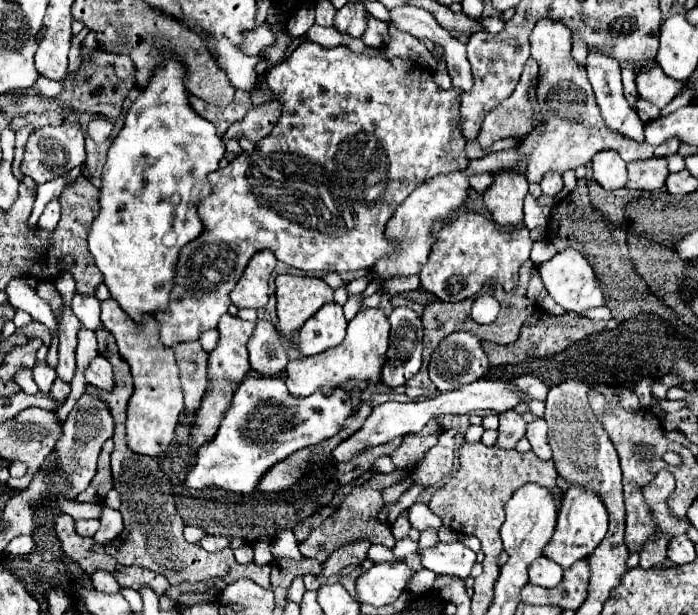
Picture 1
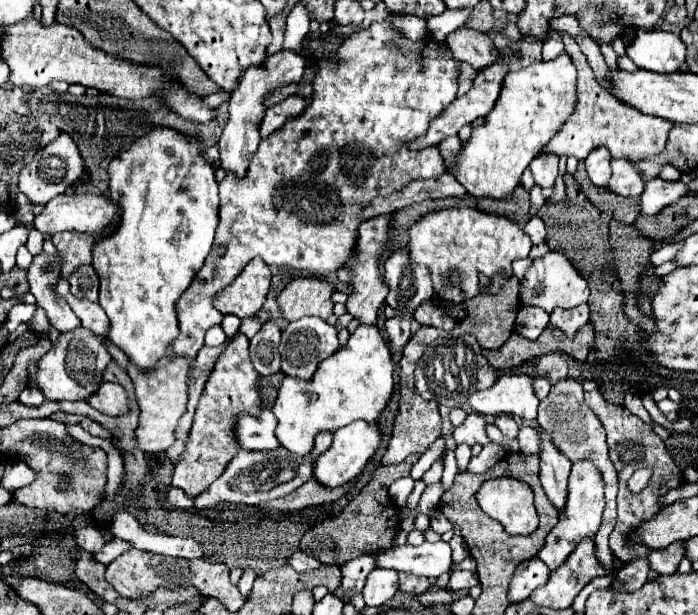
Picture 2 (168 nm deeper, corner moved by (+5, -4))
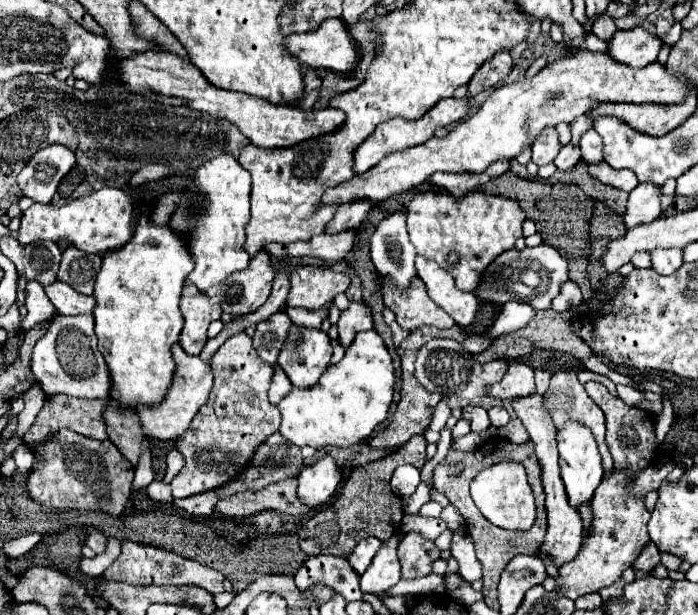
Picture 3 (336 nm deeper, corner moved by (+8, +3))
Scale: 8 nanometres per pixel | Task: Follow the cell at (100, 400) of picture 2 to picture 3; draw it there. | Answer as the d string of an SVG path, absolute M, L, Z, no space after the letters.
M110 403L108 413L104 413L104 421L108 427L108 439L120 449L120 453L130 461L132 467L138 467L142 441L146 439L146 435L136 411L120 409L116 403Z

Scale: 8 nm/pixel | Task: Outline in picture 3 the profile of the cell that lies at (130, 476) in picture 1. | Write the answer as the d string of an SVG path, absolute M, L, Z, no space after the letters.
M124 541L122 543L122 553L120 557L106 569L104 573L106 579L110 581L124 581L130 585L196 585L206 589L208 593L222 593L222 581L224 575L198 563L192 559L184 559L176 553L170 551L156 551L156 547L148 547L148 545L140 545L140 543L132 543L132 541Z

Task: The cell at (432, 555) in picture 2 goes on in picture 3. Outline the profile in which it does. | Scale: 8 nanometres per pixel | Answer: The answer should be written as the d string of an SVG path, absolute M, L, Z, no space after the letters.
M368 537L364 541L360 541L352 553L346 557L346 561L350 563L350 567L362 575L366 571L366 567L372 563L372 555L376 553L376 549L380 549L380 541L376 537Z

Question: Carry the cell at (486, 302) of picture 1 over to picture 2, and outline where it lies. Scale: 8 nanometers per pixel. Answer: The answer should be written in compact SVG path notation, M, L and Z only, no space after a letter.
M461 334L457 338L441 336L427 346L427 352L419 358L415 368L415 390L425 400L435 400L437 404L455 408L467 402L467 396L475 390L489 388L497 378L495 368L487 364L481 348L475 346L473 334Z

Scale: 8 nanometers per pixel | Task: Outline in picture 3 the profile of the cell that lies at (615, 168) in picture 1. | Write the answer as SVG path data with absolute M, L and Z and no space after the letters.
M588 129L580 137L580 149L582 149L582 159L586 163L596 163L602 161L602 139L596 133L596 129Z

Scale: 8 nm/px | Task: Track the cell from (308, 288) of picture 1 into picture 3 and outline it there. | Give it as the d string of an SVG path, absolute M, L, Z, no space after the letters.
M296 267L290 277L292 289L288 293L286 305L320 309L324 303L332 301L338 293L344 293L350 285L346 273L336 273L326 267Z

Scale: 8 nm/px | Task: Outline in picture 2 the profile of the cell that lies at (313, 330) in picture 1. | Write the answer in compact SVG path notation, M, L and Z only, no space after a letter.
M319 318L295 320L295 322L287 324L287 328L283 330L283 336L281 336L281 346L279 346L281 370L289 376L299 376L303 380L309 380L315 374L321 360L331 356L337 348L339 348L337 328L333 324L329 324L327 320L319 320Z

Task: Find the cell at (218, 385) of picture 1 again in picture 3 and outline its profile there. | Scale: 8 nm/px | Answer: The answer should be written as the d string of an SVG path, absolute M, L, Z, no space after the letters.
M240 333L230 337L214 353L210 367L214 371L210 397L206 405L200 407L188 431L174 441L184 457L184 467L170 483L174 499L216 491L238 479L250 465L256 449L280 427L280 411L268 401L274 369L258 357L250 335Z

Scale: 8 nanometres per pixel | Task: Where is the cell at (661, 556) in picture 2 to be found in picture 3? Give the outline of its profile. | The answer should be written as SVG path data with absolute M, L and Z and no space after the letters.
M646 543L646 547L642 549L642 553L632 563L632 569L636 569L636 571L650 571L658 563L660 563L660 551L652 543Z

